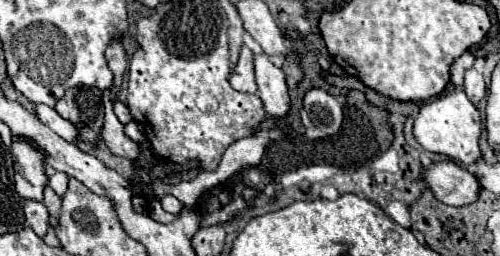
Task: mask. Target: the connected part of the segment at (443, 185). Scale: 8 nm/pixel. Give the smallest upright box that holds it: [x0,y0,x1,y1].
[423,161,481,207]

